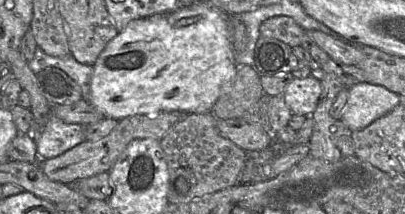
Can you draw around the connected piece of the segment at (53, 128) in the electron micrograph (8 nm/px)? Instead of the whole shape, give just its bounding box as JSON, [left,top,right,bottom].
[28,113,85,160]

